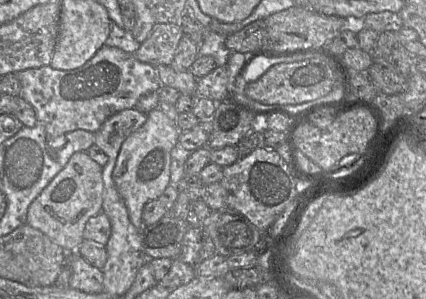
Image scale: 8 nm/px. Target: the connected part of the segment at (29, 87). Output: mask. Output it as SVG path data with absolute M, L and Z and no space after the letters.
M103 45L78 69L58 70L48 65L16 74L21 84L20 96L34 107L38 123L45 127L48 142L79 129L95 133L107 119L125 109L134 108L142 96L158 92L161 88L155 66L107 45Z

